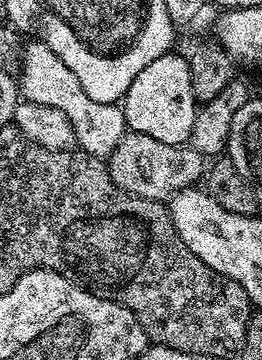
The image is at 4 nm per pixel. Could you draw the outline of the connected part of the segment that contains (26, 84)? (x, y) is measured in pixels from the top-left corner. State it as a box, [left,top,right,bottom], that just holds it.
[17,40,127,159]

